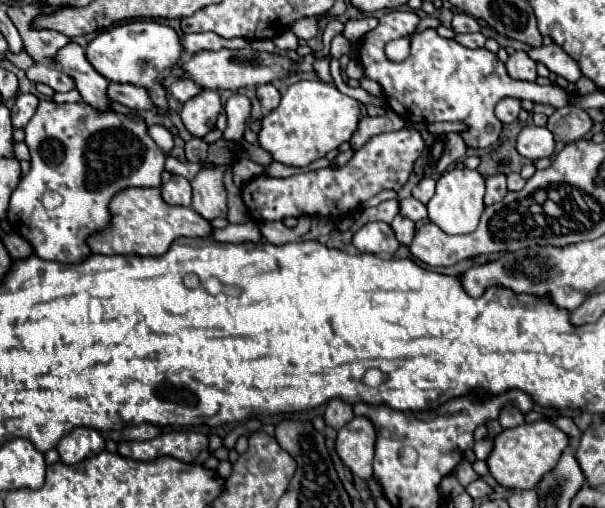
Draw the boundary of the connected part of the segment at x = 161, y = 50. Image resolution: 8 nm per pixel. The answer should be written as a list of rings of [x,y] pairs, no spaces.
[[[129,21],[129,23],[115,25],[99,33],[85,49],[89,63],[105,79],[115,83],[135,83],[137,87],[143,87],[151,95],[151,101],[155,103],[159,115],[171,115],[171,109],[167,107],[161,73],[173,69],[175,63],[179,63],[181,53],[183,53],[183,45],[177,31],[169,25],[161,25],[155,21]]]

